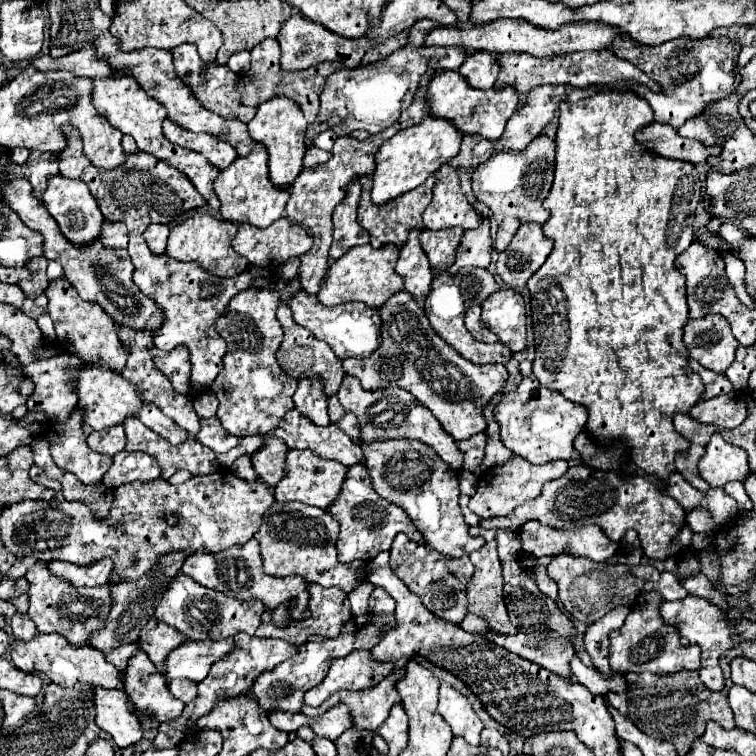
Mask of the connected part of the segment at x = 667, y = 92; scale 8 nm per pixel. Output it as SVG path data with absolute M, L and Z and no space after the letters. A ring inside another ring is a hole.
M706 36L700 40L678 38L678 40L668 40L660 46L644 46L636 42L616 40L610 50L620 58L630 60L650 78L654 78L662 86L662 92L652 92L640 84L622 84L614 88L632 90L638 96L646 98L654 110L654 120L670 124L674 128L680 128L690 118L700 116L700 112L704 112L708 104L728 98L732 92L736 92L740 84L740 74L736 72L736 58L740 54L740 46L728 40L726 36L722 38Z

